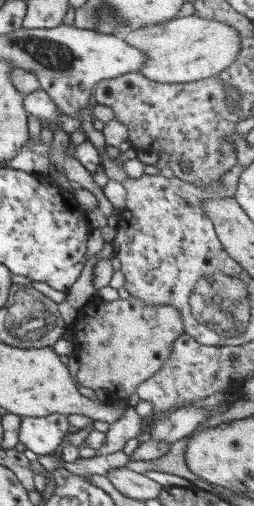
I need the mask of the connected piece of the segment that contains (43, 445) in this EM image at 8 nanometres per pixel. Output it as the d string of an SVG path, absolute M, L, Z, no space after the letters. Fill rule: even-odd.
M63 414L24 417L19 423L18 440L35 455L49 455L63 442L67 429L68 421Z

